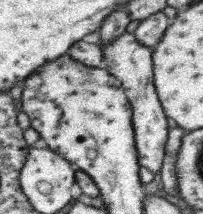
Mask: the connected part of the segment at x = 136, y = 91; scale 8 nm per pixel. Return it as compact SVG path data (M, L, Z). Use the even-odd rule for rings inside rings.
M122 32L114 42L102 44L104 68L115 76L124 89L126 98L132 107L132 126L135 132L135 147L140 166L150 172L160 172L166 154L168 130L172 125L165 115L153 82L153 48L140 44L134 34Z

